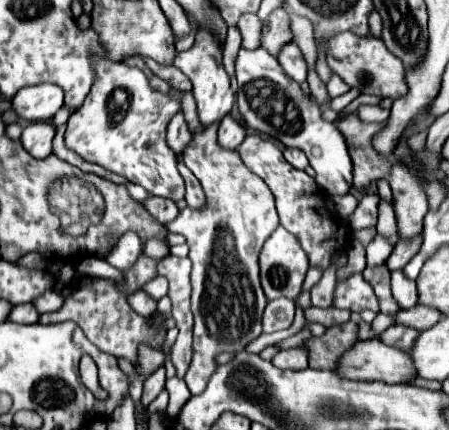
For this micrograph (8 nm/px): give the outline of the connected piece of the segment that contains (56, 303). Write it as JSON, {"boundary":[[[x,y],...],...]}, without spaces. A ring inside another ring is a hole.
{"boundary":[[[49,289],[47,293],[39,295],[33,299],[33,305],[39,313],[49,313],[49,311],[57,311],[63,305],[63,297],[59,293],[55,293],[53,289]]]}

